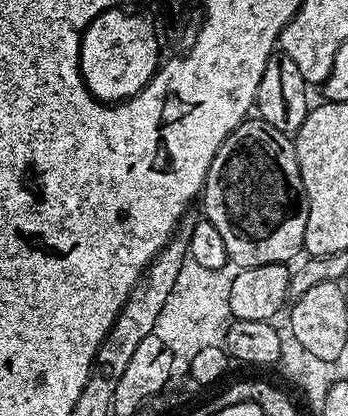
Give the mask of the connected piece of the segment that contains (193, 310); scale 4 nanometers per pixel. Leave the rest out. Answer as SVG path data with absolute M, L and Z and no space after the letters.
M192 256L183 260L177 281L174 282L174 287L158 314L158 322L155 323L153 332L170 350L174 358L171 366L174 374L187 375L189 362L198 350L223 343L234 319L230 310L230 289L240 270L232 261L228 261L220 270L211 270L199 265Z

